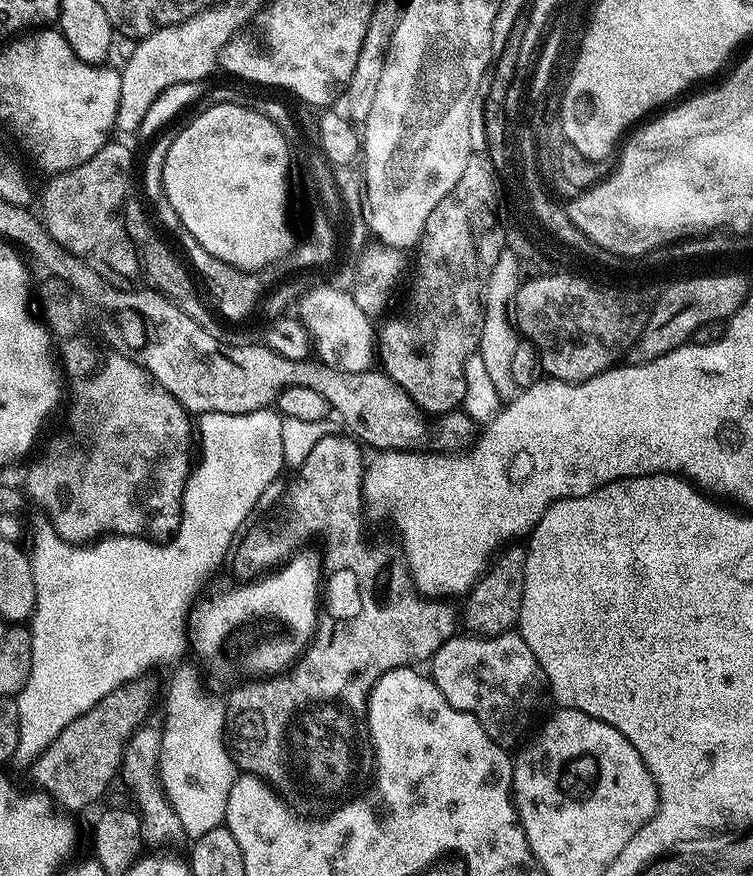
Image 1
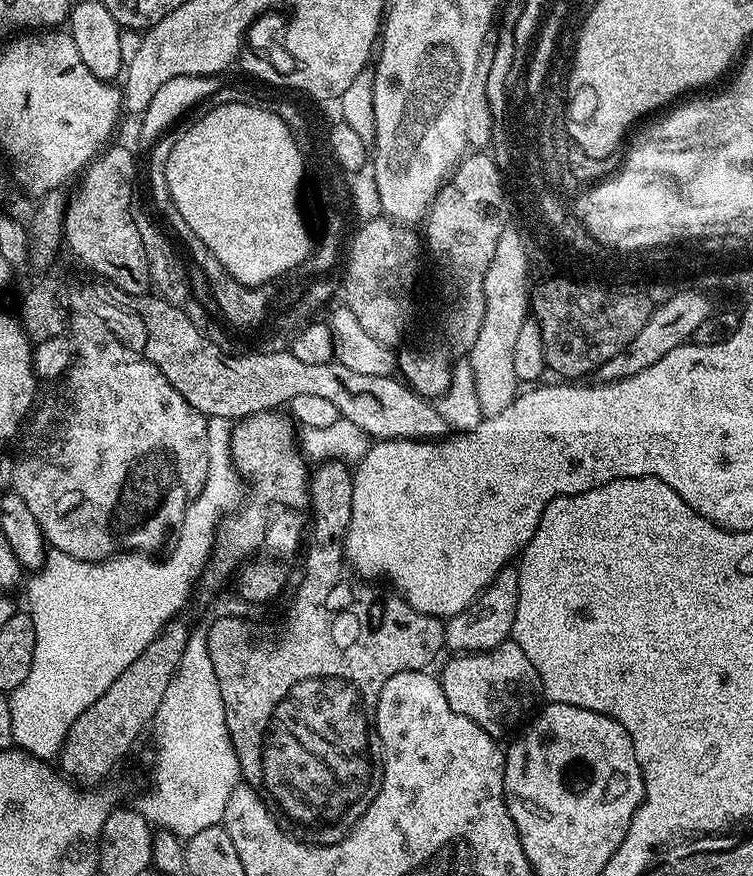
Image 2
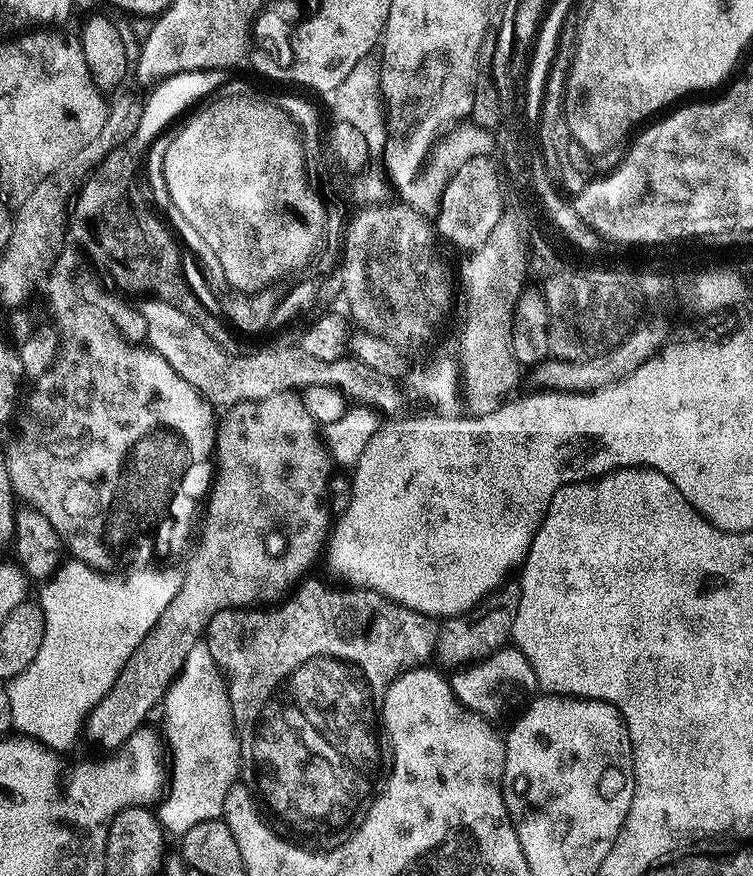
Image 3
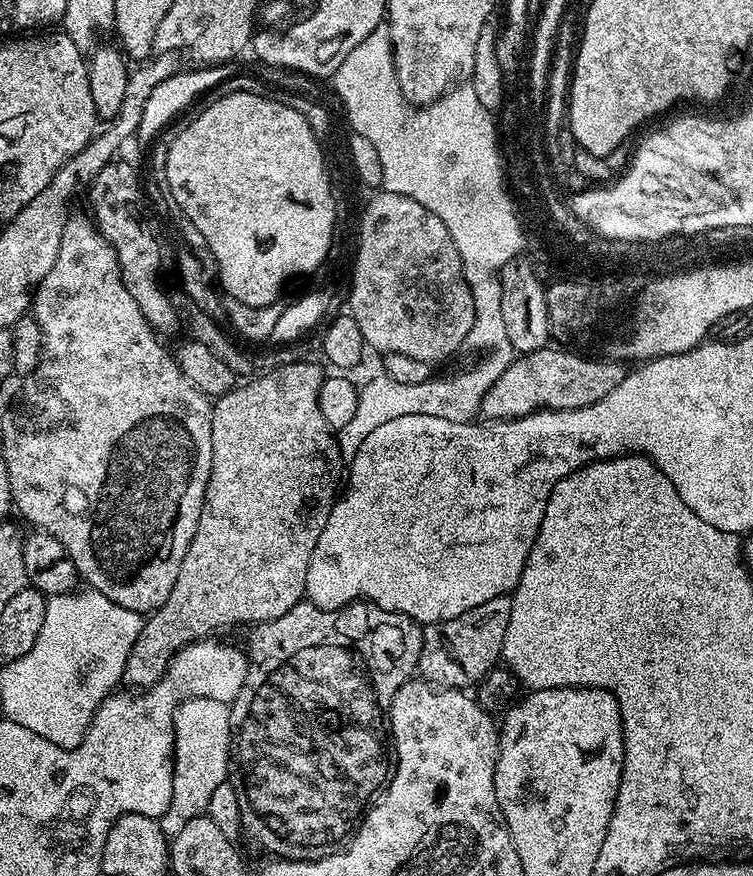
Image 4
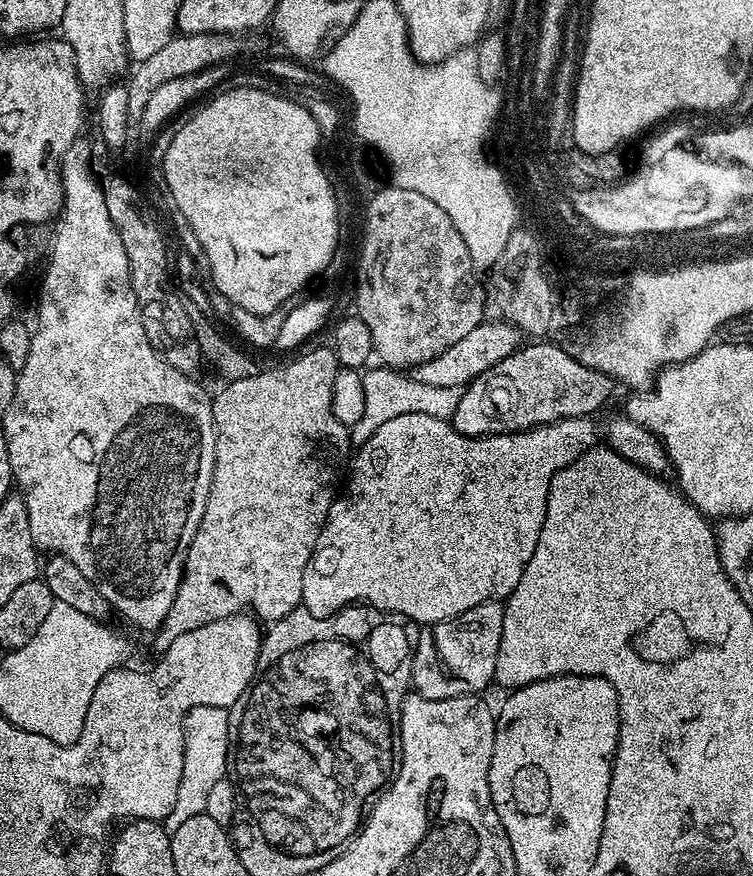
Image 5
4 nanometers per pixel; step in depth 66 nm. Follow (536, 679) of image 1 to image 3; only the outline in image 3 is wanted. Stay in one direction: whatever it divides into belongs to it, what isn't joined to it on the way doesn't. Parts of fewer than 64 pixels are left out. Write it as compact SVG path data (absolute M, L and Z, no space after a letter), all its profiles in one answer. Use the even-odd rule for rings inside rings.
M505 646L494 655L487 656L485 660L457 672L460 673L450 680L457 700L489 722L497 722L496 720L502 719L507 712L515 713L538 688L532 667L515 646Z

